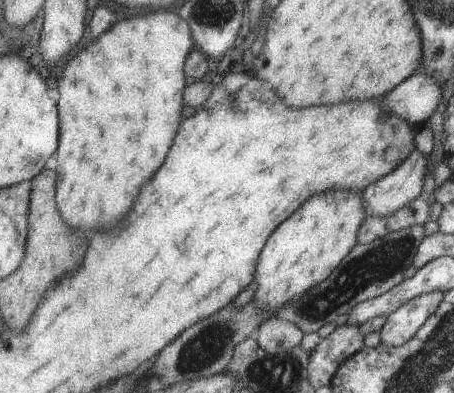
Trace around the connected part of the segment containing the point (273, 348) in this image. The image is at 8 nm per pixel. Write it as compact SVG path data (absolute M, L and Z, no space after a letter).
M273 317L266 319L254 335L257 343L272 354L293 349L301 343L303 336L304 333L294 323Z

